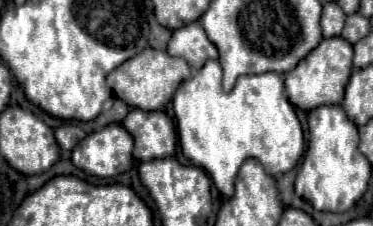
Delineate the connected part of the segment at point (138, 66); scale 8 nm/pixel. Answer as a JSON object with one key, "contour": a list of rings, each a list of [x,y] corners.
{"contour":[[[145,47],[145,51],[141,51],[133,59],[129,59],[129,61],[121,63],[117,69],[113,69],[107,75],[107,85],[129,107],[137,107],[143,111],[155,111],[155,109],[163,109],[171,101],[179,83],[189,77],[191,77],[191,69],[185,63],[185,59],[173,59],[163,49]]]}

